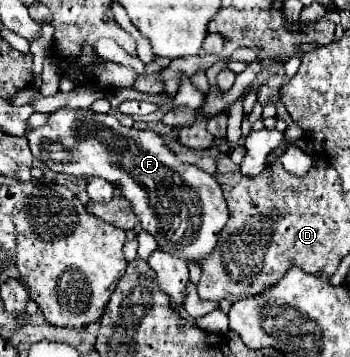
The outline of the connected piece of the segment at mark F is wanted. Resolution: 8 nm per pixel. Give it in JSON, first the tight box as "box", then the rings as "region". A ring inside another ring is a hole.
{"box":[26,109,228,261],"region":[[[58,109],[50,113],[46,125],[30,129],[26,133],[32,155],[46,163],[56,173],[66,173],[74,177],[102,177],[112,185],[122,189],[122,195],[130,201],[134,213],[138,215],[142,227],[158,239],[158,247],[184,259],[202,261],[216,245],[218,233],[228,221],[228,203],[222,195],[220,185],[214,175],[200,171],[192,163],[178,161],[166,147],[164,139],[152,131],[138,131],[120,125],[112,113],[94,113],[92,109]]]}

